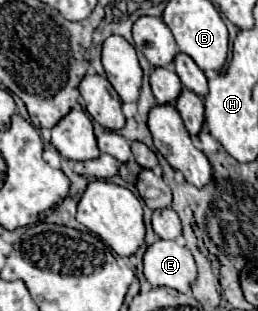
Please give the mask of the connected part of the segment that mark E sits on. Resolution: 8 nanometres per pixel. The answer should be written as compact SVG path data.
M156 240L144 252L144 276L154 288L166 286L178 292L190 292L190 284L196 280L196 264L184 244L176 240Z

